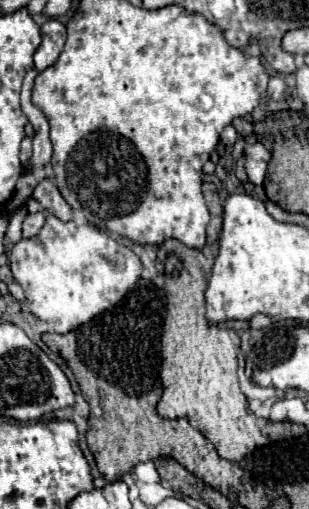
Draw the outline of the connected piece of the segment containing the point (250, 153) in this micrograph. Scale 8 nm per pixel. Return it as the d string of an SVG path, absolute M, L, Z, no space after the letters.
M256 142L256 144L250 144L244 150L244 158L246 158L246 174L248 174L248 180L252 184L260 186L262 180L264 180L264 174L266 174L270 152L260 142Z

